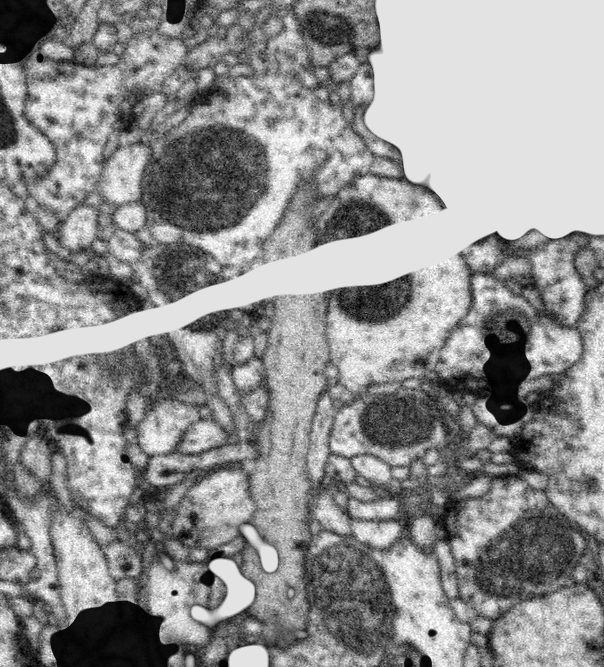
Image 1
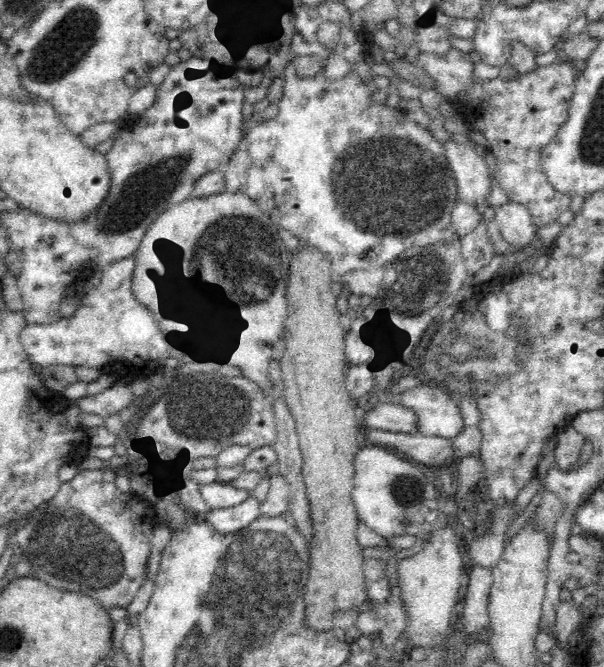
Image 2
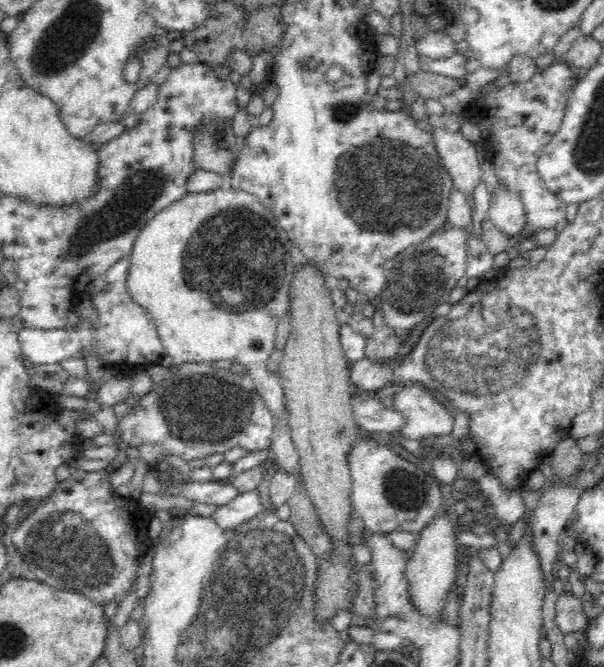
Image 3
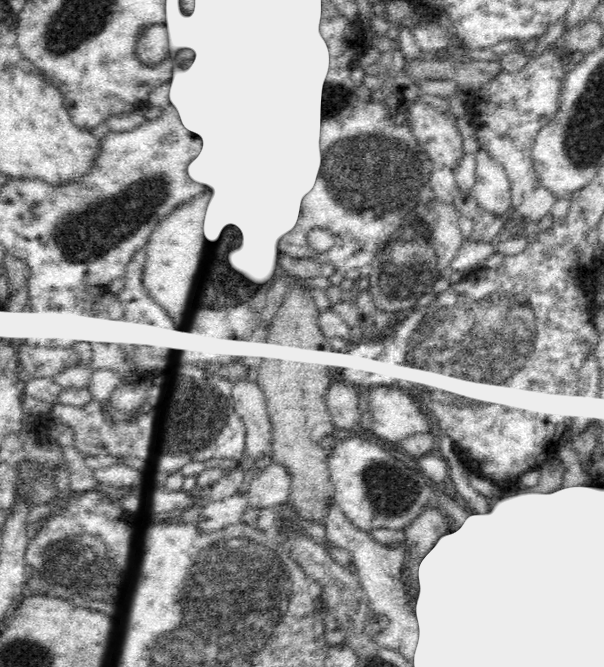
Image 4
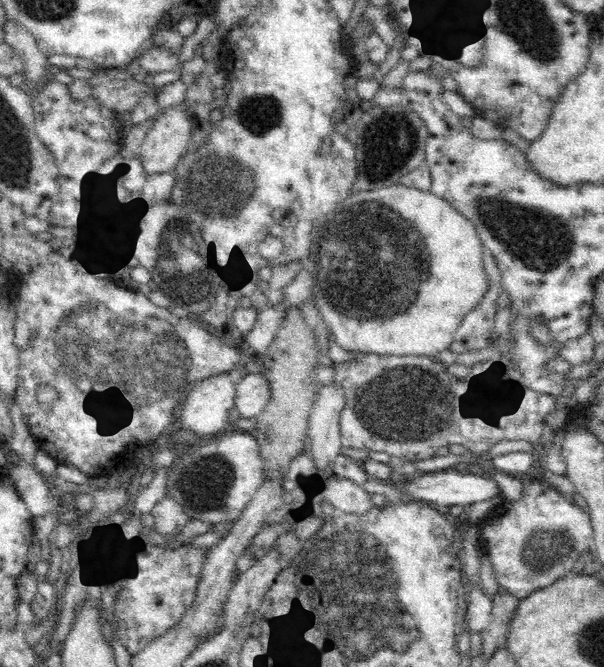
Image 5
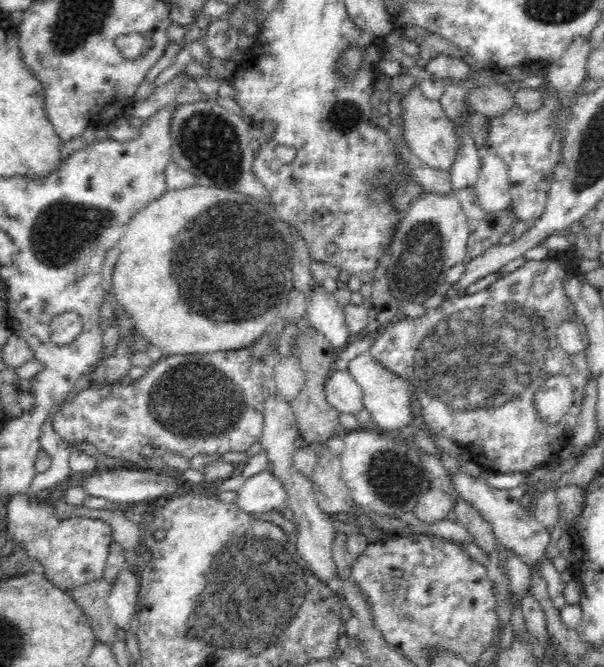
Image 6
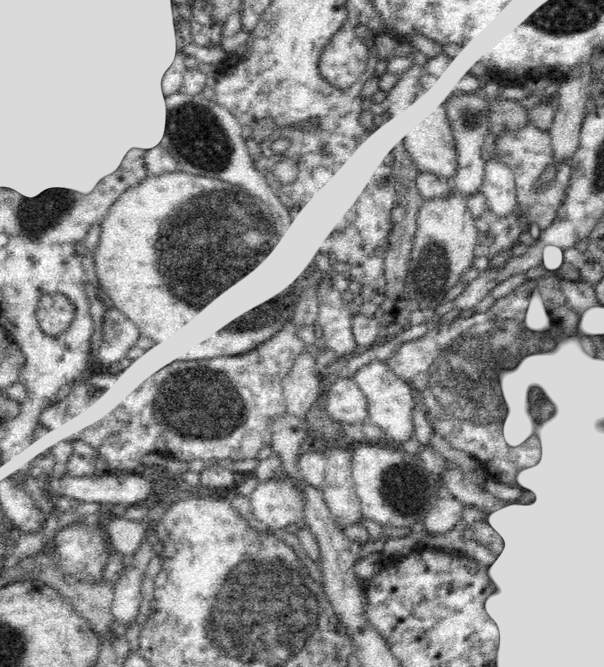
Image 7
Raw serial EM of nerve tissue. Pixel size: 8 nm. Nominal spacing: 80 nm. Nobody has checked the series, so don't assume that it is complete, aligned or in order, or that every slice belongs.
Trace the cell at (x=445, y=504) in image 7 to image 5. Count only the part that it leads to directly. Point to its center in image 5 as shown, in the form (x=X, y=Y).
(x=169, y=517)

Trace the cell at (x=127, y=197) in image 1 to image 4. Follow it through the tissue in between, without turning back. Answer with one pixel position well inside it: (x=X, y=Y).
(x=436, y=134)

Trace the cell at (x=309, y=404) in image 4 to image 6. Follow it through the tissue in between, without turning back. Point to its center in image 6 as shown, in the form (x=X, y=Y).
(x=317, y=422)

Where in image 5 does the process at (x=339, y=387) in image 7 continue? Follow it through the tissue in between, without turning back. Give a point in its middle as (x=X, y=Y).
(x=252, y=397)

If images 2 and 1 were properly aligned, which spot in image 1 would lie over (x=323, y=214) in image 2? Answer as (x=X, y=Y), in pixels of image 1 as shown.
(x=276, y=200)

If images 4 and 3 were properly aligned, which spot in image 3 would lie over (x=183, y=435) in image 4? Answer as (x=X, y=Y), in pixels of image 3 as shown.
(x=208, y=425)

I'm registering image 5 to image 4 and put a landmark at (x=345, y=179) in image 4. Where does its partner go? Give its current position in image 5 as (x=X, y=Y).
(x=243, y=190)

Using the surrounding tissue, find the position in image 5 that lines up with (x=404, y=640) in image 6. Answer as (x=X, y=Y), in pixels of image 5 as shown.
(x=199, y=640)

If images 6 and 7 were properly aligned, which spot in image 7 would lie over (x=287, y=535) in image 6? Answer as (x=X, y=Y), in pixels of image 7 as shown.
(x=304, y=554)

